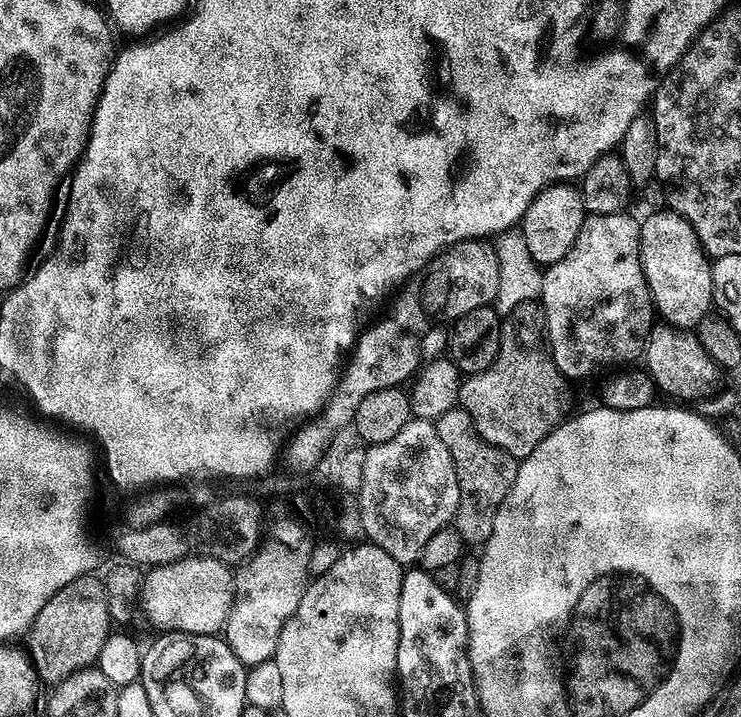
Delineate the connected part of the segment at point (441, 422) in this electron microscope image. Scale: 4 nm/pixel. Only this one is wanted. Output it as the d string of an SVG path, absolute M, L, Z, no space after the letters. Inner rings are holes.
M454 407L446 410L434 421L438 430L438 438L446 442L446 450L454 458L454 466L458 474L460 486L460 505L456 511L454 527L458 534L462 534L465 545L483 546L488 543L490 534L494 530L494 518L506 498L510 494L510 488L514 486L517 457L506 454L498 446L486 442L482 434L474 426L470 414L462 407Z

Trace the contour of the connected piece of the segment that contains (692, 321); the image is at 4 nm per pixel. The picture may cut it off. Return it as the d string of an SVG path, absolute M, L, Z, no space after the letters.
M663 211L652 212L645 220L639 221L640 265L644 271L644 277L648 283L648 289L659 319L665 324L671 324L673 328L692 330L714 308L712 302L712 260L700 244L698 234L694 234L690 222L686 222L686 218L682 218L677 212Z

